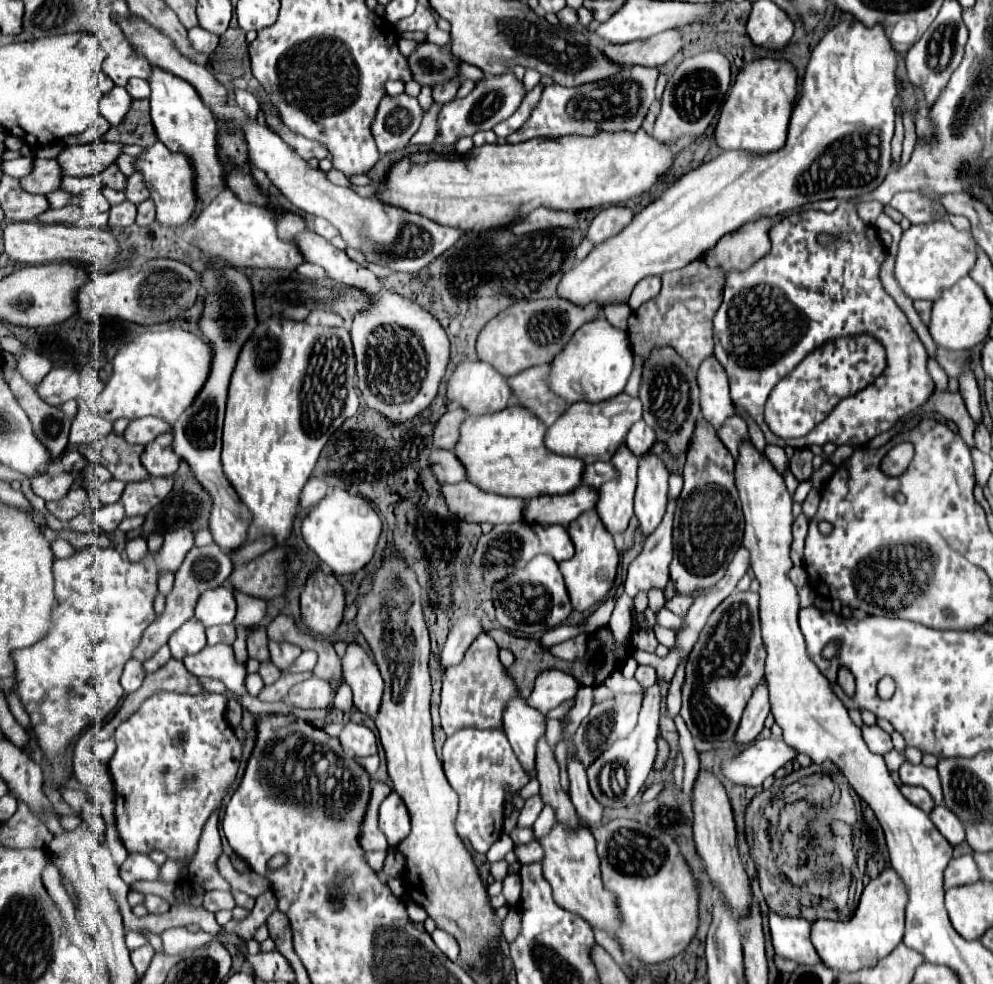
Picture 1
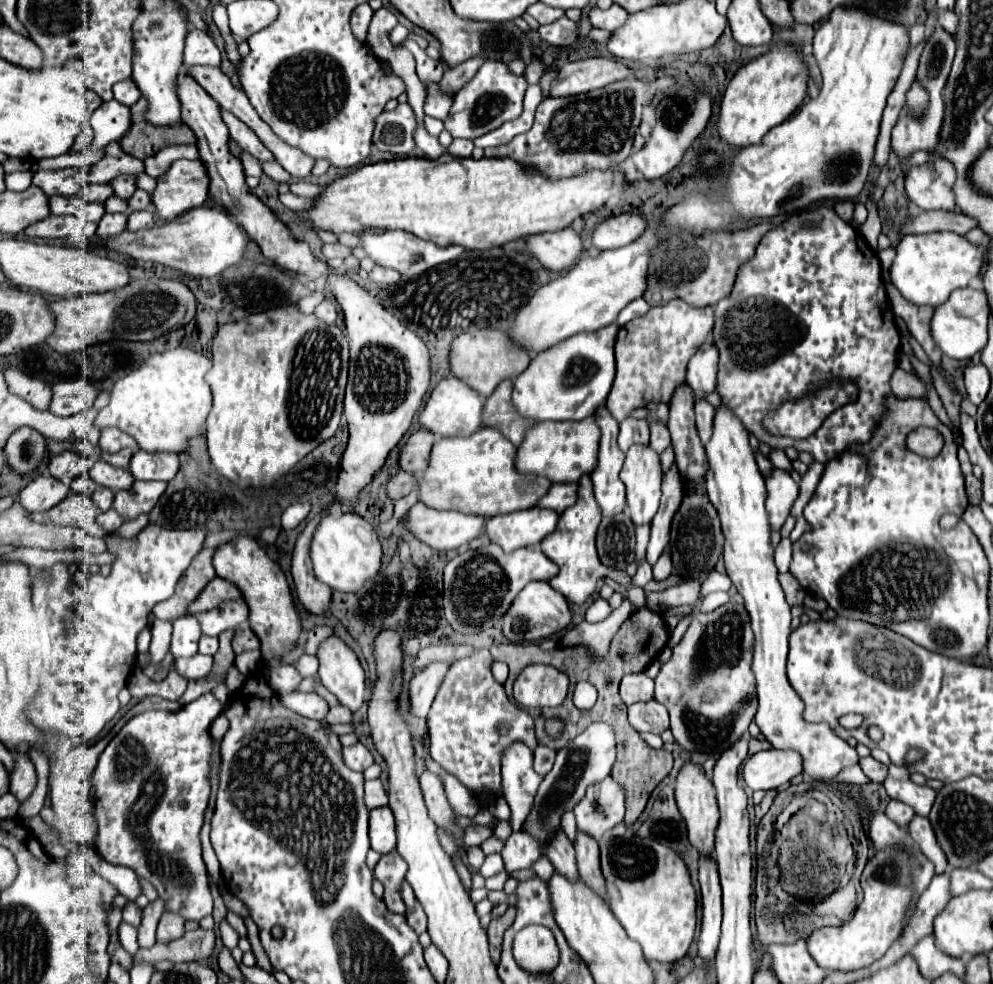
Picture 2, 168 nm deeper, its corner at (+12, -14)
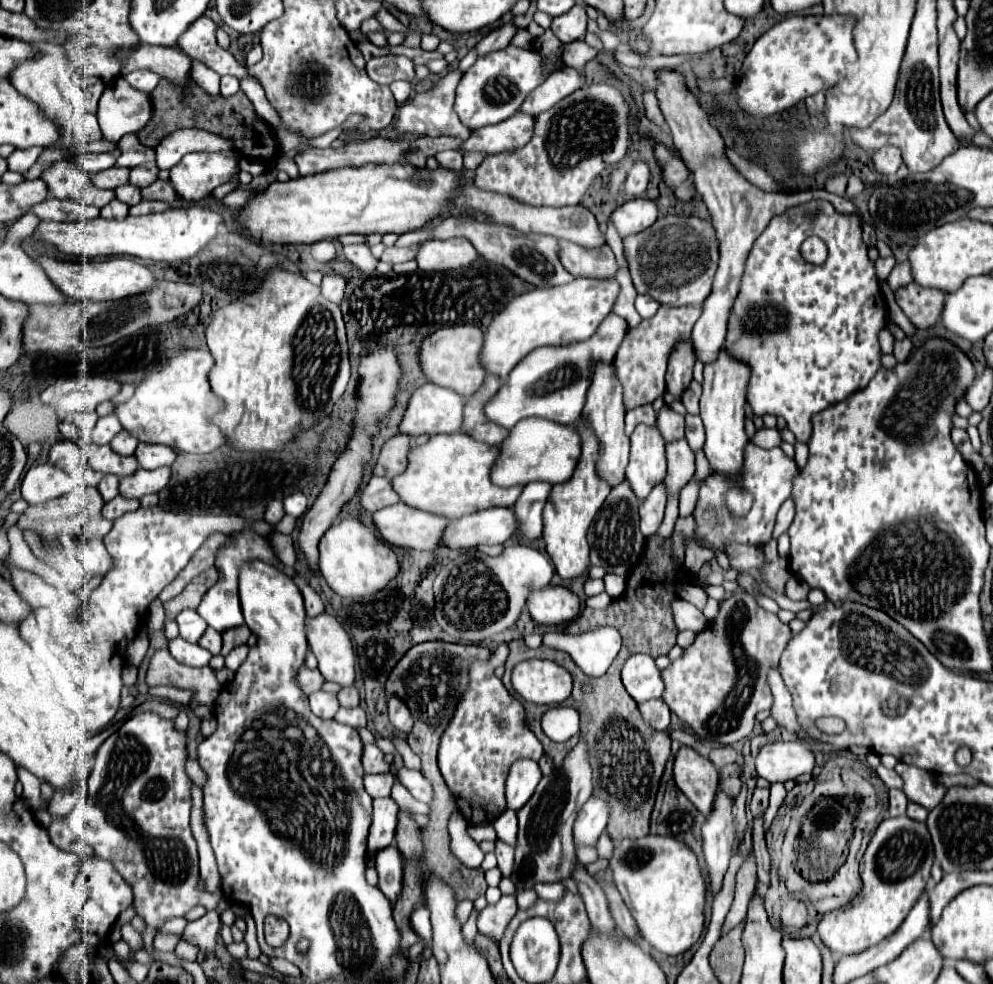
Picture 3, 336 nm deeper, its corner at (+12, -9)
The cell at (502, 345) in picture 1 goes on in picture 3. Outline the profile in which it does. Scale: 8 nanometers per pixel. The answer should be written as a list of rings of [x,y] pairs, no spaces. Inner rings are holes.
[[[453,325],[443,327],[431,333],[419,351],[419,359],[423,371],[431,383],[441,387],[449,387],[463,397],[473,395],[481,387],[487,377],[487,371],[481,363],[481,347],[483,347],[483,331],[477,325]]]

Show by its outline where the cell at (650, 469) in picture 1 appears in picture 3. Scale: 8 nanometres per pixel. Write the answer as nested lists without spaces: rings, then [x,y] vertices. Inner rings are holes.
[[[637,425],[631,435],[631,461],[625,479],[643,501],[655,485],[665,479],[665,441],[657,427]]]

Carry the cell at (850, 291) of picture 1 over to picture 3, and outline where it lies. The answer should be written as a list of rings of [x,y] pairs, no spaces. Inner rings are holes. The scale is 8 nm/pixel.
[[[819,199],[775,215],[753,243],[739,295],[729,313],[725,351],[751,369],[747,403],[753,413],[757,417],[783,417],[795,439],[809,443],[811,415],[843,401],[849,393],[865,389],[881,369],[879,331],[883,327],[887,327],[887,303],[879,287],[875,263],[869,259],[867,245],[861,239],[861,219],[857,215],[839,215],[829,201]],[[803,213],[815,213],[815,217],[803,219]],[[809,235],[825,239],[829,247],[829,257],[823,265],[807,263],[799,253],[801,243]]]

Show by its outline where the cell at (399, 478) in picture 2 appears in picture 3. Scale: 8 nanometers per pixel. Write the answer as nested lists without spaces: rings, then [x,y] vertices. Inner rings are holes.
[[[371,477],[367,487],[361,493],[361,505],[365,511],[375,513],[383,507],[395,505],[399,501],[399,495],[393,491],[391,479],[381,479],[381,477]]]

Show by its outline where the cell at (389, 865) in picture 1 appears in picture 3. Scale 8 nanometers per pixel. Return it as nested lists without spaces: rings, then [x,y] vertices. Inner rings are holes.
[[[397,845],[385,847],[375,855],[375,869],[379,873],[379,889],[389,901],[397,901],[403,889],[403,857],[397,851]]]

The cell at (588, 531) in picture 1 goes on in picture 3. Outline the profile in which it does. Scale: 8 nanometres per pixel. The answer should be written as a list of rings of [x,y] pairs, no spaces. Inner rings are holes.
[[[581,419],[579,421],[579,429],[581,429],[581,441],[583,441],[583,453],[579,459],[579,465],[573,473],[573,477],[565,483],[553,485],[549,503],[543,509],[543,541],[545,541],[545,549],[555,565],[557,575],[563,581],[569,579],[577,579],[583,573],[589,571],[591,563],[589,563],[589,545],[587,545],[587,529],[595,517],[595,513],[601,509],[603,501],[607,499],[611,487],[601,481],[597,477],[595,471],[595,463],[599,457],[599,445],[597,439],[593,437],[591,429],[587,427],[587,423]]]

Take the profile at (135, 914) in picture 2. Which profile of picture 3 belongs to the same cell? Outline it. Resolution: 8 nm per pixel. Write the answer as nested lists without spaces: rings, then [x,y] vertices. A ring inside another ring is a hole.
[[[125,923],[123,927],[121,927],[121,933],[123,933],[123,939],[131,945],[131,949],[133,949],[133,953],[143,945],[143,939],[141,939],[141,935],[135,931],[135,927],[131,925],[131,923]]]

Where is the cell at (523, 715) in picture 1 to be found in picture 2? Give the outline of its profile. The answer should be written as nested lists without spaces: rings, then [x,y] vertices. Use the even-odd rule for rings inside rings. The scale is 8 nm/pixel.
[[[513,744],[503,756],[503,798],[511,808],[511,828],[521,830],[521,820],[533,806],[533,796],[541,784],[541,776],[533,770],[533,752],[523,744]]]

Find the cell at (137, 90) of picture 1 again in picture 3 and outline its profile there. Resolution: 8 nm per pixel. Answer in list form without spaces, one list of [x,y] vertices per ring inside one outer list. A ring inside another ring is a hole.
[[[139,69],[139,71],[131,71],[125,75],[125,81],[131,85],[131,87],[137,87],[139,91],[145,91],[145,93],[151,93],[157,83],[159,83],[159,77],[153,73],[153,71],[147,71],[147,69]]]

